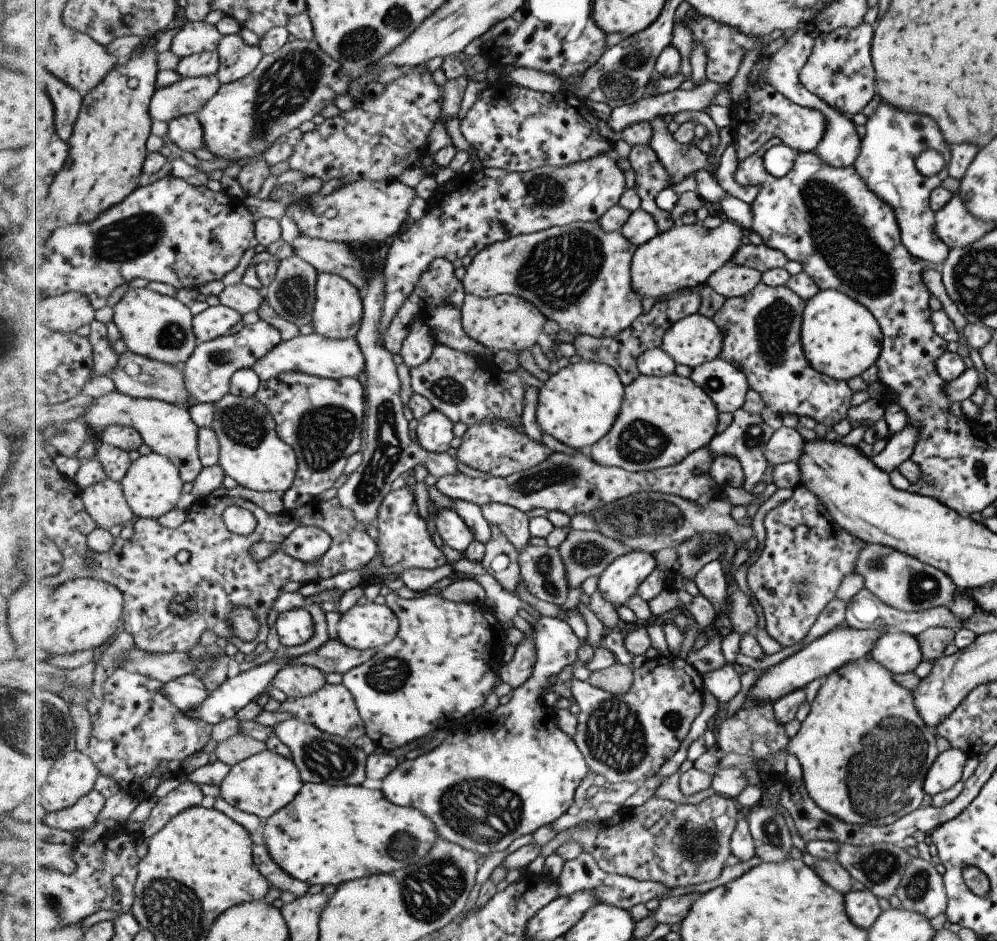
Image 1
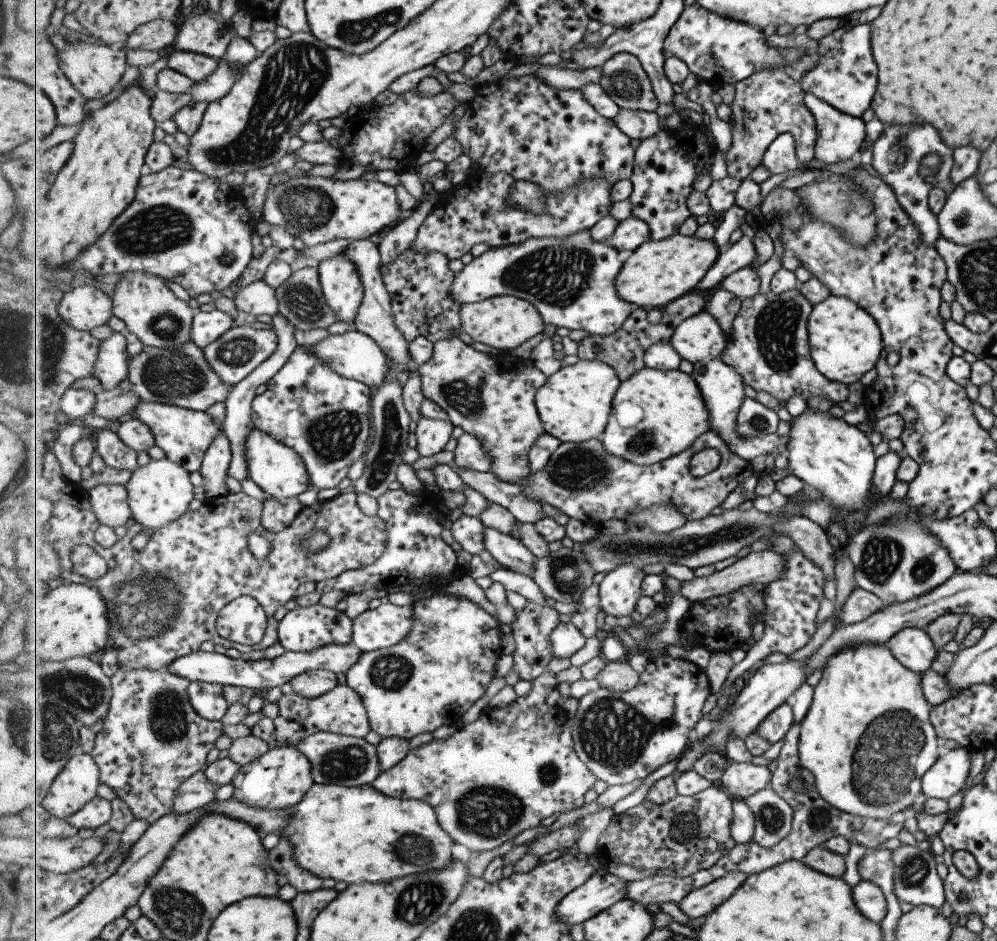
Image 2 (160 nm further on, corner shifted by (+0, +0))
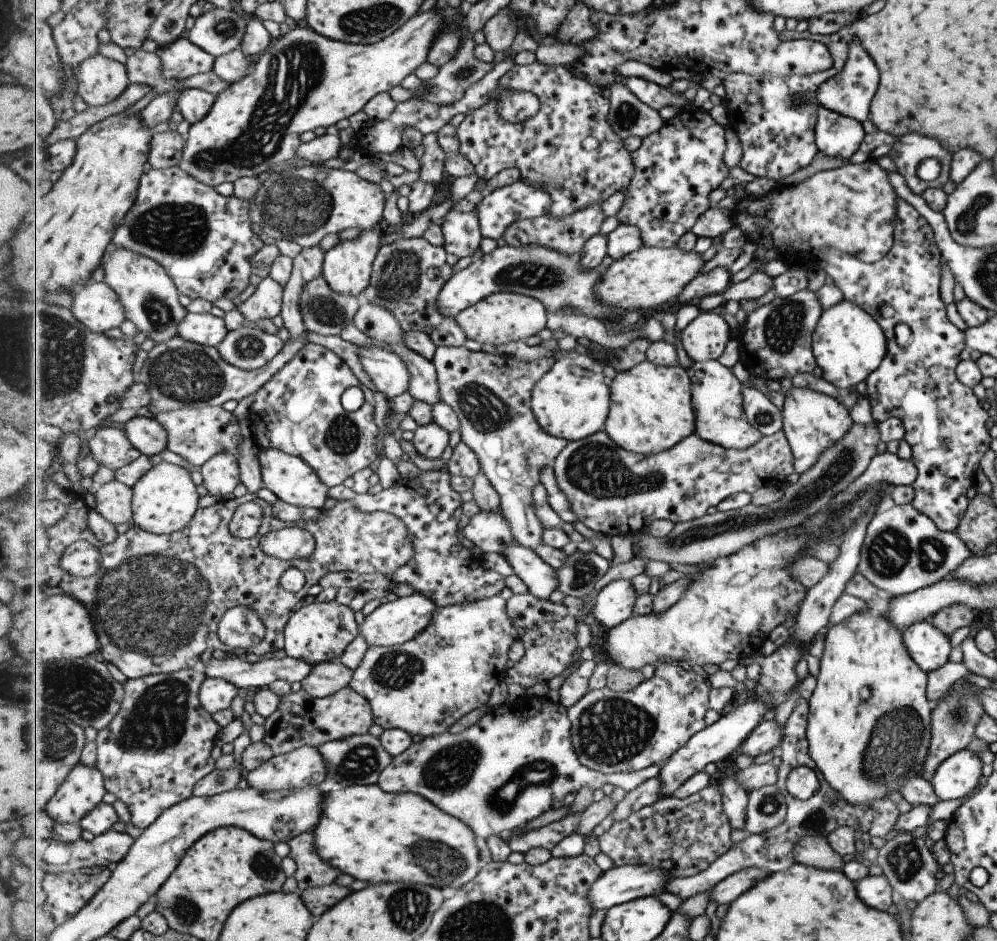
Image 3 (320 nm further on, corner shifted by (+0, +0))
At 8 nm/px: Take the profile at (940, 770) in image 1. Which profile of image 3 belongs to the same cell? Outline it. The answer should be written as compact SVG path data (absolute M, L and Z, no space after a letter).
M961 749L934 770L929 784L939 800L959 800L978 787L981 766L977 753Z

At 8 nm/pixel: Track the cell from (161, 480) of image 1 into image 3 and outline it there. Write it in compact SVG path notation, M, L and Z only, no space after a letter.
M162 462L155 465L133 487L132 507L134 520L132 524L140 526L150 533L173 534L192 522L199 508L199 492L191 478L191 473L181 466Z

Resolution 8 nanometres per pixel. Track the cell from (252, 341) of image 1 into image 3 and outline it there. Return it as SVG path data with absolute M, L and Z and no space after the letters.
M245 323L238 329L229 331L218 349L227 362L252 371L271 363L284 346L285 343L279 336L267 334L257 326Z

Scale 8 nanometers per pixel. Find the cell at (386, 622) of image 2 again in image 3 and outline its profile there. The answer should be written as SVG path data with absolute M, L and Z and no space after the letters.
M419 591L406 597L397 597L396 600L387 601L365 617L361 625L361 634L369 646L400 646L415 639L417 635L429 628L438 608L436 601Z

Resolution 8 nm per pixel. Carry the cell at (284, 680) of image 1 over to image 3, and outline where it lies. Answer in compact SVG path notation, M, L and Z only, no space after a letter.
M327 661L313 666L311 674L301 683L313 698L330 697L350 686L355 670L338 661Z

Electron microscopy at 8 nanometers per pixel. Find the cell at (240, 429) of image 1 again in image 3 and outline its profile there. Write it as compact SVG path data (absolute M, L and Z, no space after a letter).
M279 449L260 450L259 456L262 466L264 486L280 500L289 504L323 509L325 502L329 500L330 488L321 480L317 471L305 462L303 458L284 453Z

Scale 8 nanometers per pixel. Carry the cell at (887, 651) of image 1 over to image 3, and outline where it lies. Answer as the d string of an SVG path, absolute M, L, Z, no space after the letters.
M929 620L910 624L902 633L902 641L911 660L926 673L943 666L947 662L947 656L949 656L949 651L951 650L949 636L936 629Z

